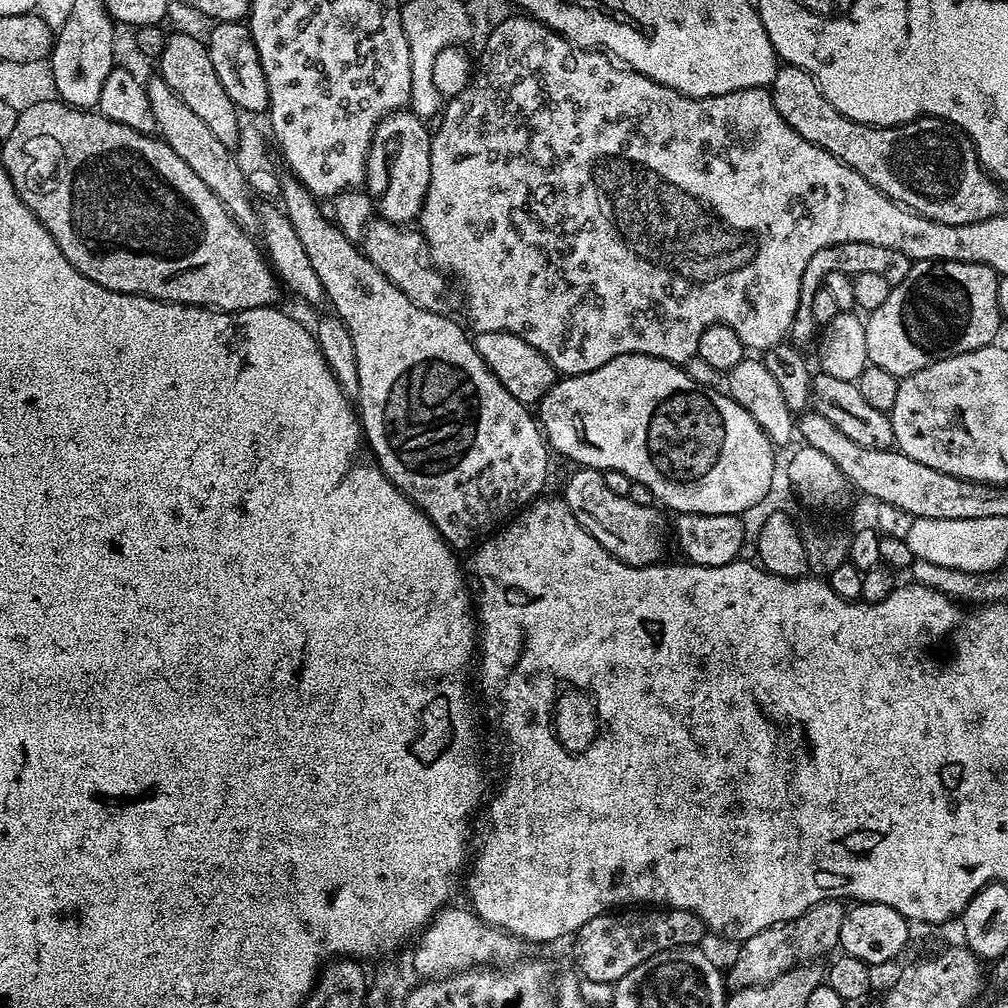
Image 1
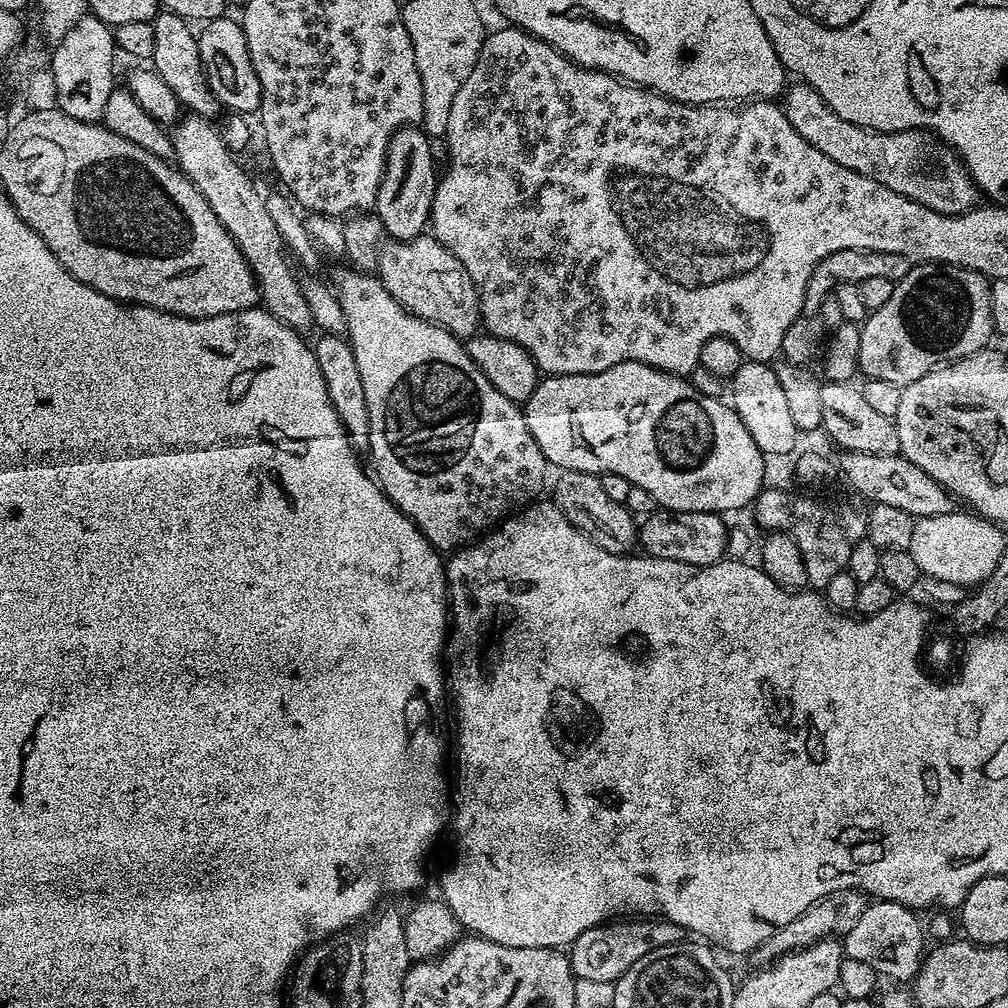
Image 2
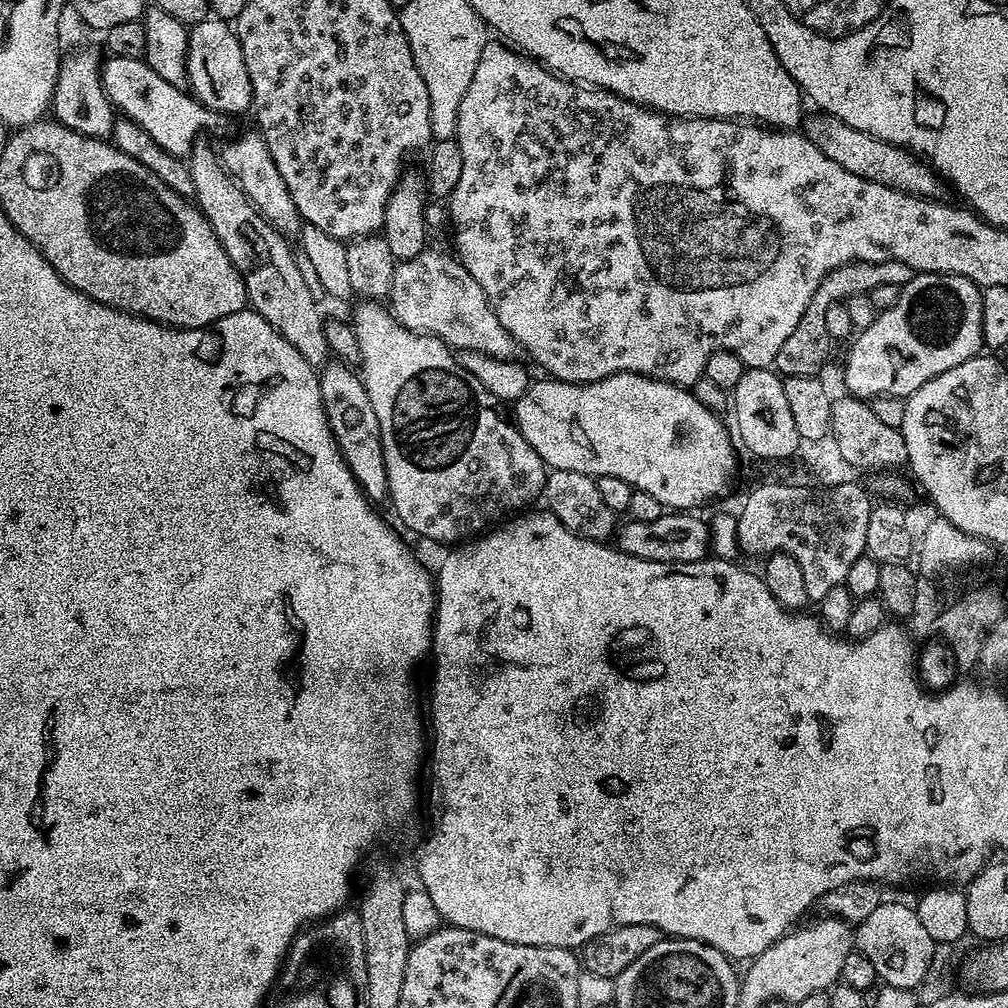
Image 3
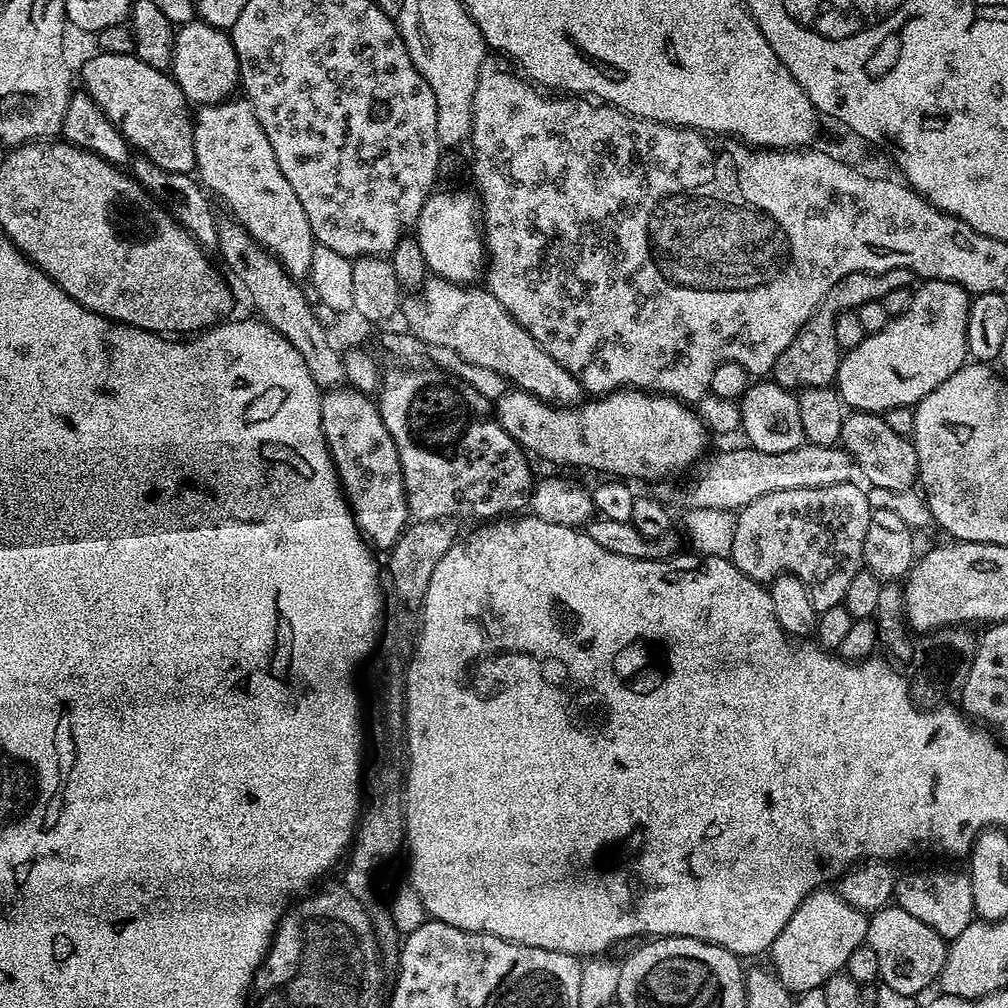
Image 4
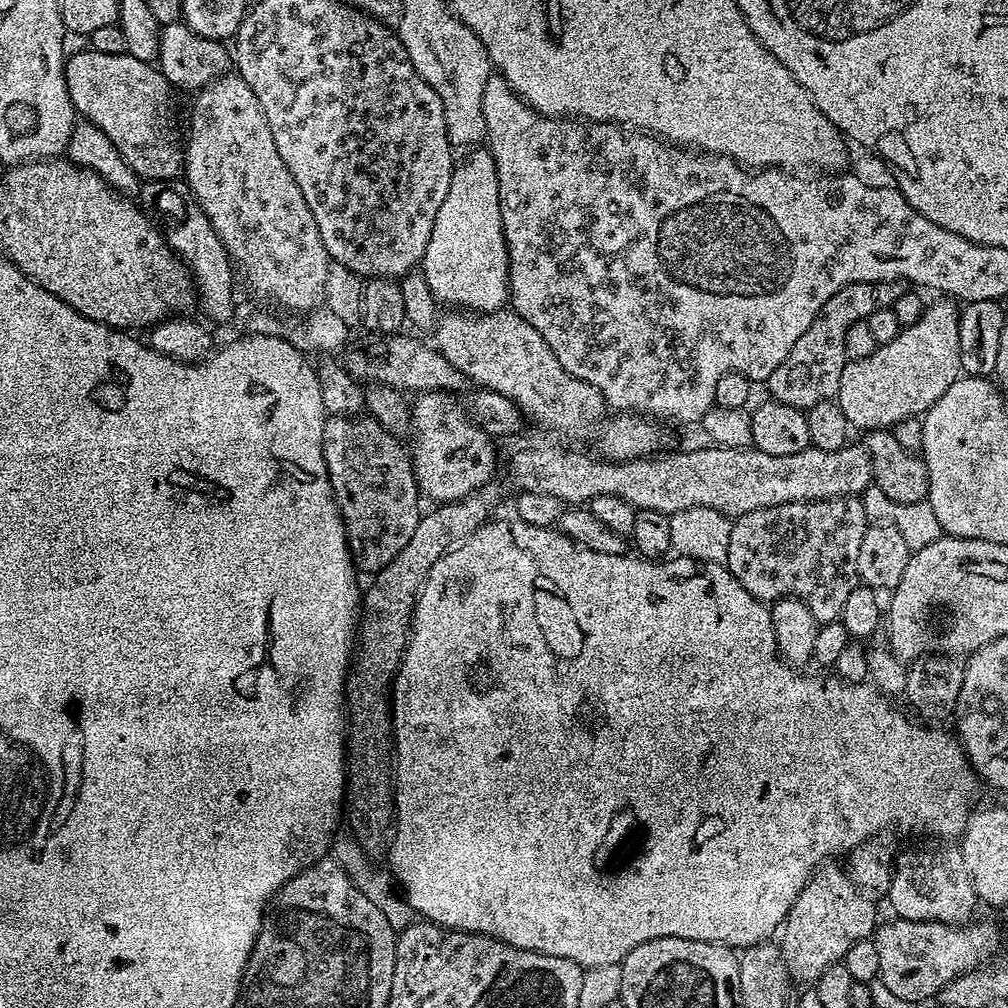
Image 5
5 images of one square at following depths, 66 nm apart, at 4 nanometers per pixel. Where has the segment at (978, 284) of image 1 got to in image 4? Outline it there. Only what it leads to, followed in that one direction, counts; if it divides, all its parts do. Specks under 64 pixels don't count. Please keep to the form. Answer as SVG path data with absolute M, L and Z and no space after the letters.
M925 280L913 291L910 302L898 316L891 317L881 332L865 335L864 340L847 349L840 357L834 387L849 409L857 412L883 414L892 408L919 404L930 390L942 386L950 374L963 368L969 359L966 342L966 322L972 305L970 294L949 280Z

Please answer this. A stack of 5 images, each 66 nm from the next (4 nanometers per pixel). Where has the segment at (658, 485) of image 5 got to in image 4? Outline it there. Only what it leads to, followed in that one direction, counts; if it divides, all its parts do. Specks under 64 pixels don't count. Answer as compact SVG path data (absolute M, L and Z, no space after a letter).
M806 442L801 448L786 450L786 454L766 454L751 446L743 447L716 452L695 465L692 481L684 488L685 509L736 512L754 502L754 498L762 498L762 494L774 494L774 490L806 490L846 484L854 476L852 455L840 446L827 448Z

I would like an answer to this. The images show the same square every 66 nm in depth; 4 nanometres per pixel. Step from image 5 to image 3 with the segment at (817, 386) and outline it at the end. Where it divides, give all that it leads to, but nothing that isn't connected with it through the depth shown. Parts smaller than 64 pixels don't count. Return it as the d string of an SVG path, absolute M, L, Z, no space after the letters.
M850 262L830 270L826 278L814 292L814 298L810 298L810 306L806 306L806 314L802 314L802 322L794 326L790 338L782 342L782 350L778 350L774 368L781 377L785 376L814 376L823 373L824 363L828 356L824 353L824 348L820 345L820 340L824 336L824 315L826 309L835 304L846 302L854 294L863 292L872 293L878 286L898 286L903 288L906 282L914 275L910 266L906 262Z

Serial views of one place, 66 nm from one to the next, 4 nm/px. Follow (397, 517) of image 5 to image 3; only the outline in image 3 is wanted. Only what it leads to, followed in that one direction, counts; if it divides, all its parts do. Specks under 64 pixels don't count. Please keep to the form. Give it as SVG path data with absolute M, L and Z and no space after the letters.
M333 359L319 369L318 375L324 413L348 469L354 474L365 496L374 502L384 500L388 493L388 479L381 446L381 431L378 430L378 418L374 415L370 394L366 394L366 386L359 371L353 365Z

